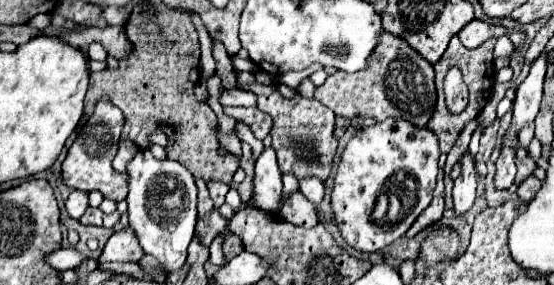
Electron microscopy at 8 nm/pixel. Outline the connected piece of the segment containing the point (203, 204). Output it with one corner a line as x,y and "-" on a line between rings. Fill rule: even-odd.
196,180
196,186
198,186
198,216
204,216
206,212
210,212
210,206
214,206
214,204
212,204
212,198
208,194
206,182

